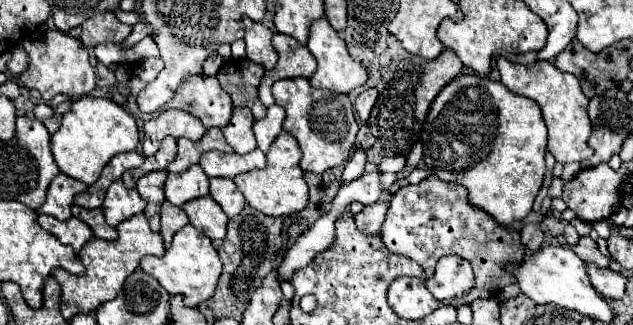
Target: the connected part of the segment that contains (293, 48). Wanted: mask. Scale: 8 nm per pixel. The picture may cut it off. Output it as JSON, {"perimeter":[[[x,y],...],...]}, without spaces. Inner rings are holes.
{"perimeter":[[[276,32],[274,38],[272,38],[272,44],[278,52],[278,64],[274,70],[266,72],[260,86],[258,86],[258,92],[260,92],[260,102],[264,106],[272,106],[274,104],[274,96],[272,96],[272,84],[276,80],[282,80],[282,78],[296,78],[296,76],[302,76],[302,78],[310,78],[314,72],[316,72],[316,58],[310,54],[310,50],[306,46],[302,46],[294,36],[288,36],[288,34],[280,34]]]}

